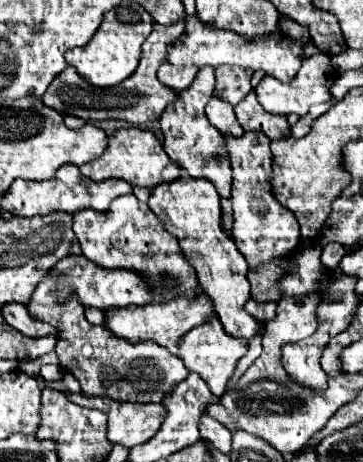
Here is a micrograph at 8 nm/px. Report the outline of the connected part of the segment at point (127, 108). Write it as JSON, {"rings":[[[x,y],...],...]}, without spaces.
{"rings":[[[179,19],[173,25],[159,25],[159,23],[155,23],[151,35],[143,43],[143,53],[141,53],[139,67],[135,69],[135,73],[131,77],[127,77],[121,85],[115,85],[113,89],[93,89],[93,85],[85,85],[85,81],[81,81],[77,69],[67,67],[63,73],[55,75],[55,79],[51,81],[47,93],[41,99],[51,109],[57,109],[59,113],[77,115],[77,117],[81,117],[85,121],[121,119],[121,121],[127,121],[127,123],[133,123],[133,125],[149,123],[149,121],[157,119],[169,103],[179,99],[179,91],[169,89],[167,85],[163,85],[157,79],[157,69],[159,69],[161,63],[167,61],[169,45],[173,45],[173,41],[183,31],[185,31],[185,19]]]}

